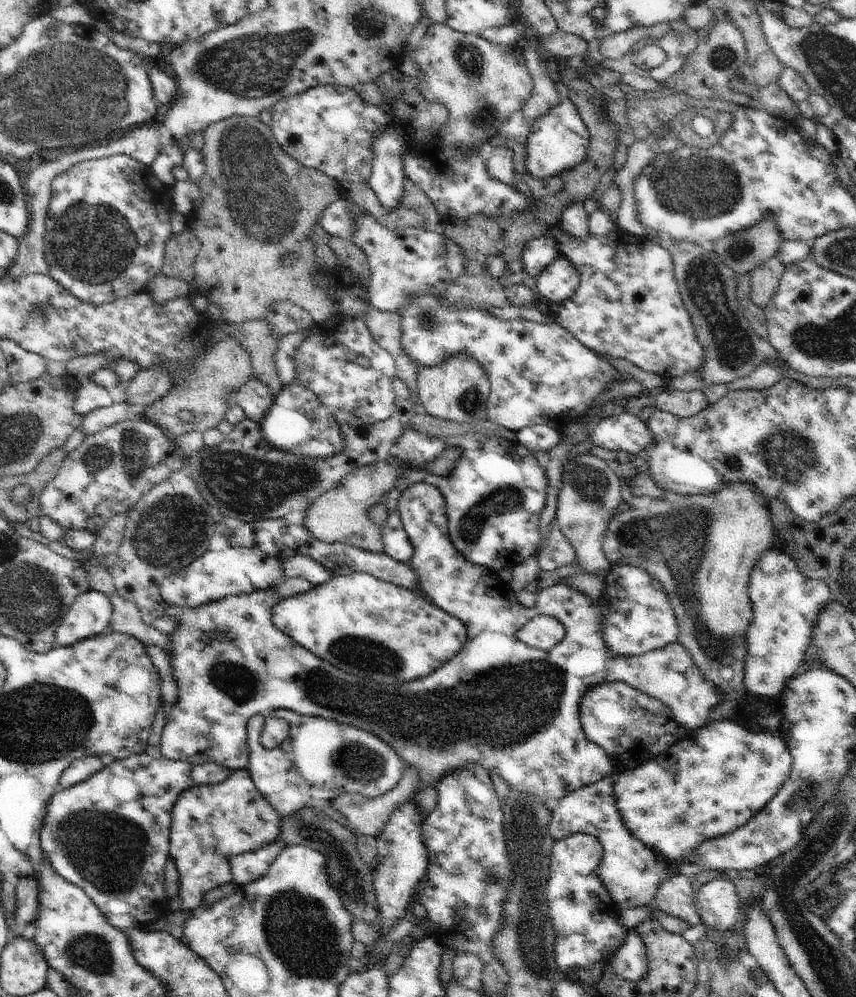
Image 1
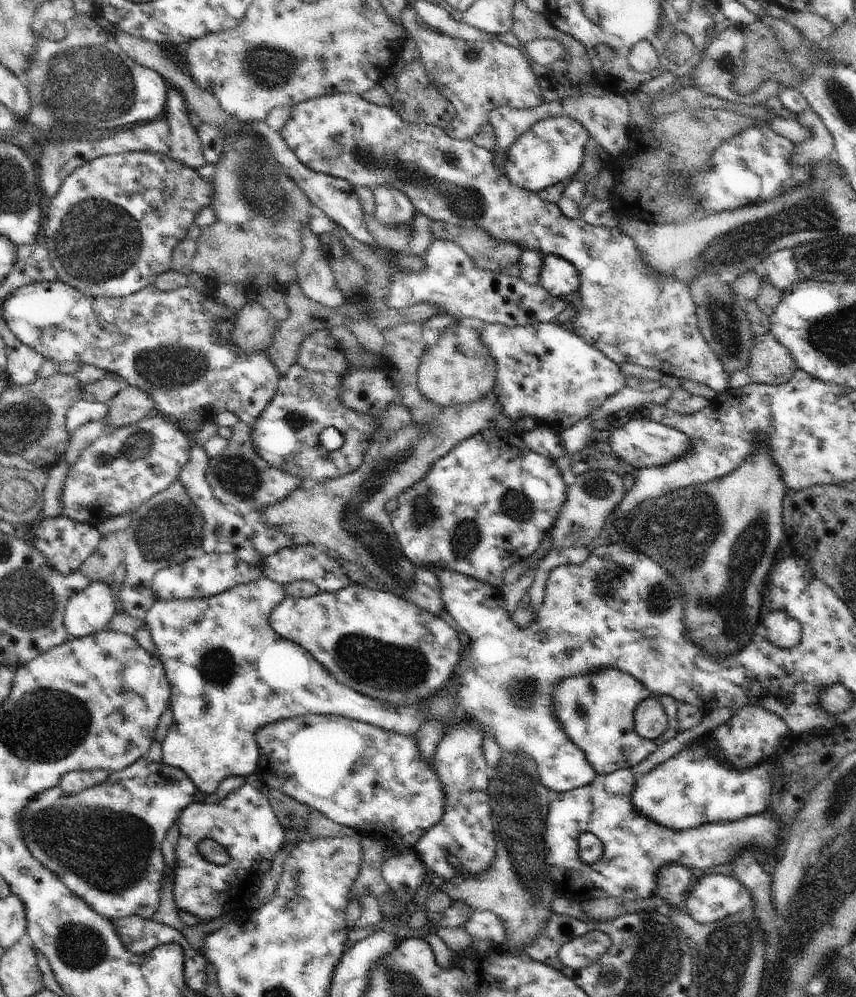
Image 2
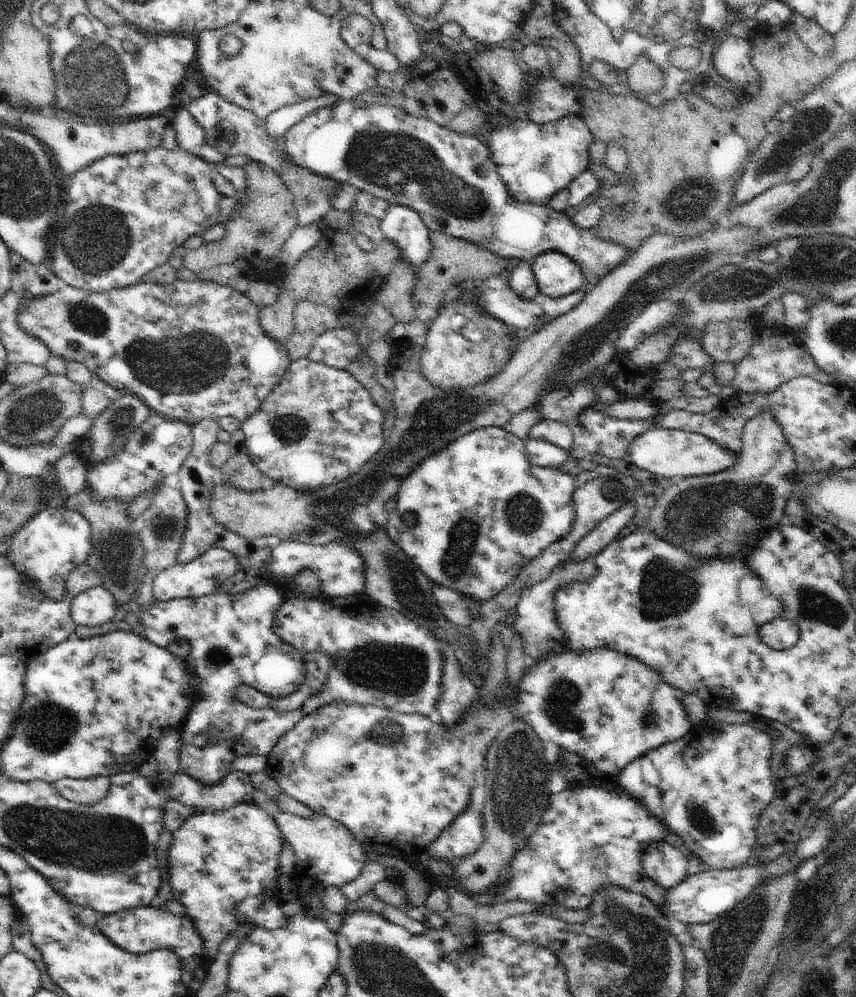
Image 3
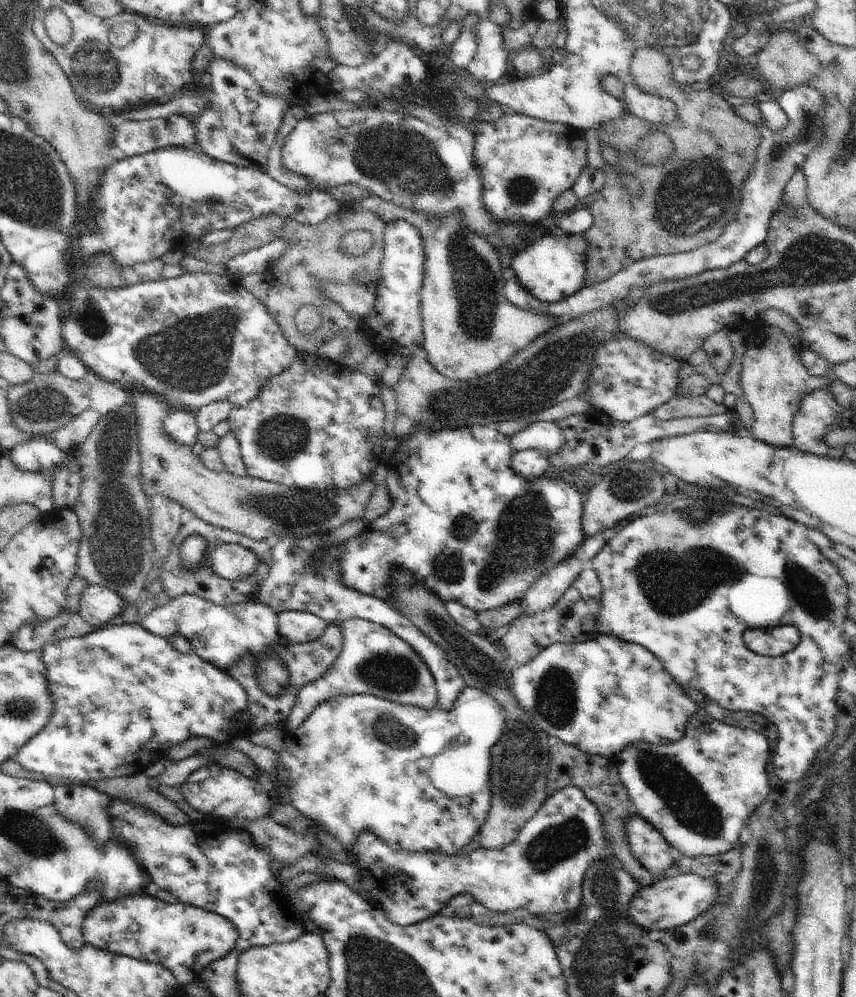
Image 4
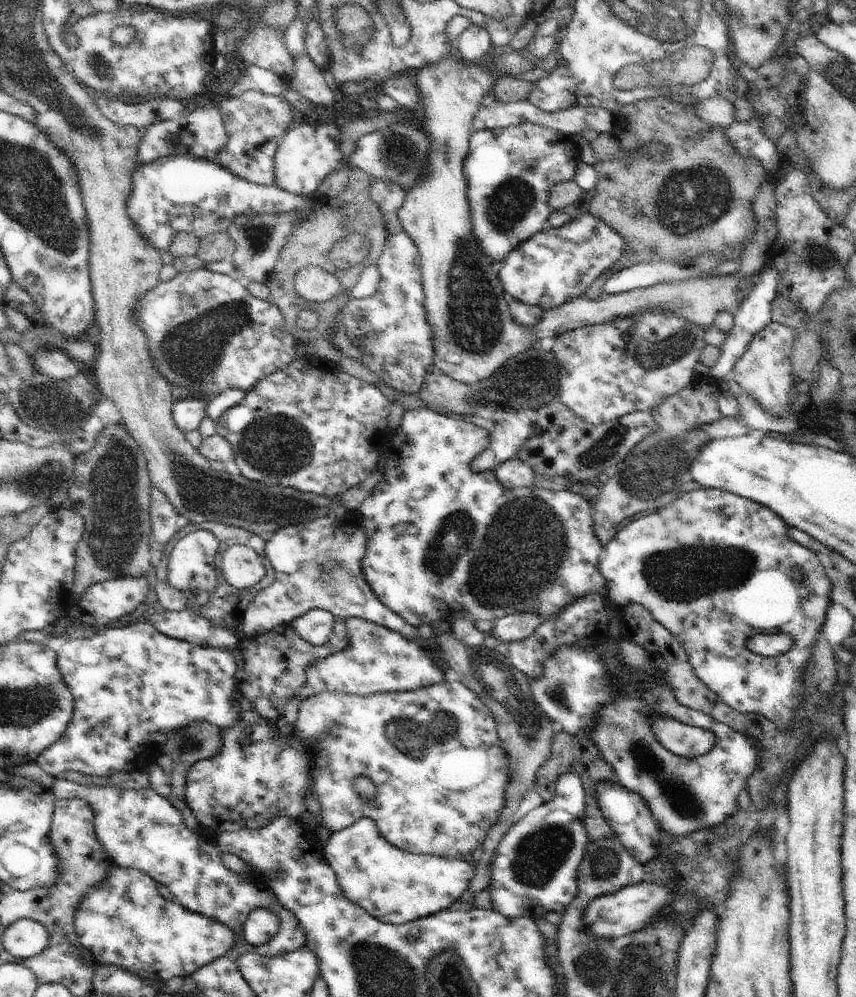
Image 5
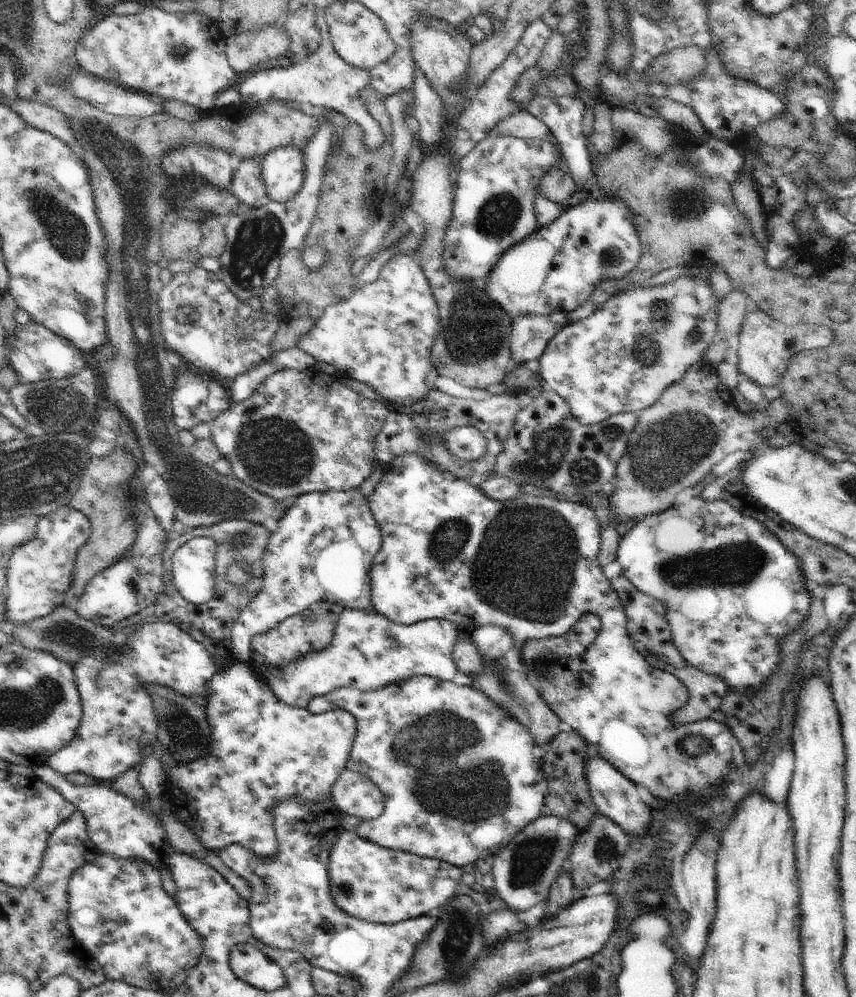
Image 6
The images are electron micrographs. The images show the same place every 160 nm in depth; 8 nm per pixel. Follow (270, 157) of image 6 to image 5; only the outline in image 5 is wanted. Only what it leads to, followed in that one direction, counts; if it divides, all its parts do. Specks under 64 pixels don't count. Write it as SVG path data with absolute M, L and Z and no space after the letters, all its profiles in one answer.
M303 123L287 130L275 152L275 185L295 195L314 194L325 176L342 167L343 154L339 149L340 128L340 124L324 124L316 128Z

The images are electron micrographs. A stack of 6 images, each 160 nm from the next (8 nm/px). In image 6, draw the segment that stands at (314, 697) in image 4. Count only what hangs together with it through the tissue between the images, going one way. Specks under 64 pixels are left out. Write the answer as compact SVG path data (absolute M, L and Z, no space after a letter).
M370 608L344 609L336 623L334 636L325 649L306 653L284 666L270 665L263 670L263 677L278 700L300 708L307 708L314 697L324 696L338 687L354 687L361 691L376 690L414 675L426 675L451 681L457 673L457 666L451 654L458 641L461 627L450 621L436 619L418 621L413 625L401 625L376 611L371 611Z

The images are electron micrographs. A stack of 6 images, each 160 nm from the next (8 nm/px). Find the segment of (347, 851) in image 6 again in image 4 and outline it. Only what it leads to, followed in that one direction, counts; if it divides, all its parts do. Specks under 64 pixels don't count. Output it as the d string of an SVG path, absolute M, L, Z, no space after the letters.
M574 785L551 792L538 812L522 826L518 836L509 845L499 849L480 847L469 855L397 851L372 831L365 830L357 836L347 853L354 858L351 865L357 868L361 892L364 895L369 894L370 904L380 909L390 922L402 926L413 925L438 915L451 898L466 893L473 894L475 901L494 912L508 912L518 908L526 908L530 914L538 916L545 913L570 912L577 909L582 902L582 881L590 862L600 860L602 855L604 859L614 858L610 843L604 836L601 816L596 805L588 800L583 790Z

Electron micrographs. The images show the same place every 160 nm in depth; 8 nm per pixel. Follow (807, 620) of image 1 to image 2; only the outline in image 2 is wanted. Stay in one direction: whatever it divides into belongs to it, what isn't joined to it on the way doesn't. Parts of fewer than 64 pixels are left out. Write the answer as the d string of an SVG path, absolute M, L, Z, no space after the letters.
M786 611L768 613L756 628L756 634L781 649L794 648L801 639L801 621Z

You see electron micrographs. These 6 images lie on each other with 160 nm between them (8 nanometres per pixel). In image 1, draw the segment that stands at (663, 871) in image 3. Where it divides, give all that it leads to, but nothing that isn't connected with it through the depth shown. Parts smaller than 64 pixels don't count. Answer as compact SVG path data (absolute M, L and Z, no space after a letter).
M678 874L661 883L655 894L653 905L666 914L678 917L689 924L704 926L694 900L695 893L690 879L685 875Z

